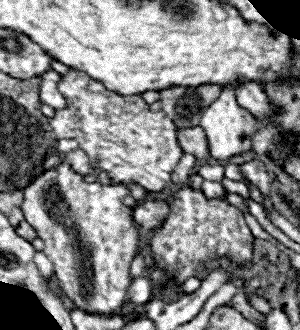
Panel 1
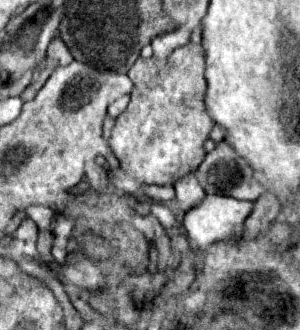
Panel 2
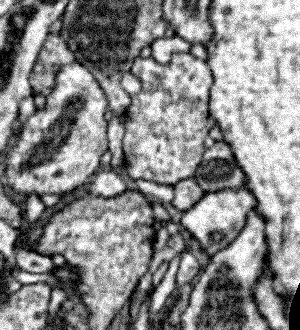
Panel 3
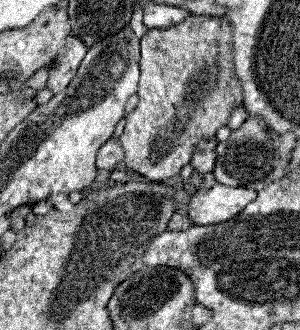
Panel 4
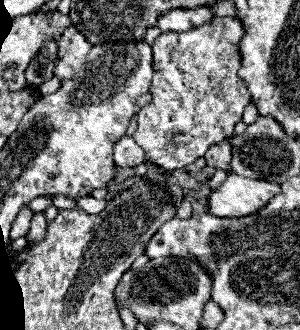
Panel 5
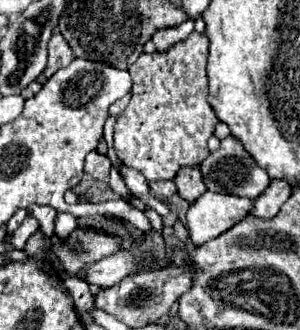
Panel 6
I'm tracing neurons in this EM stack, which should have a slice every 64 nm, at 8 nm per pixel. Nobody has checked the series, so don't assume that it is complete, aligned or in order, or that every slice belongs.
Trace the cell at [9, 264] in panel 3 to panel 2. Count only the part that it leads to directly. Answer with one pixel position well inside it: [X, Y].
[45, 150]

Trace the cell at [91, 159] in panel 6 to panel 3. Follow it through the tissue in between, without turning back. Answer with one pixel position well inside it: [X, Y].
[109, 184]

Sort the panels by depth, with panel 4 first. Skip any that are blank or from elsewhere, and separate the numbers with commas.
4, 5, 6, 2, 1, 3

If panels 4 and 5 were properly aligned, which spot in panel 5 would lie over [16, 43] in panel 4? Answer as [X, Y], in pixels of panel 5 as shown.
[19, 32]

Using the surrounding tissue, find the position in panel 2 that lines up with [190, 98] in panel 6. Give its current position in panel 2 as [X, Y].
[189, 100]

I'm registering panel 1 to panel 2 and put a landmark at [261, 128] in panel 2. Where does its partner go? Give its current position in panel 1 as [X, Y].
[168, 51]

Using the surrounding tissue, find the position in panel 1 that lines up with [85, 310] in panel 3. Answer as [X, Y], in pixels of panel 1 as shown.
[254, 285]

